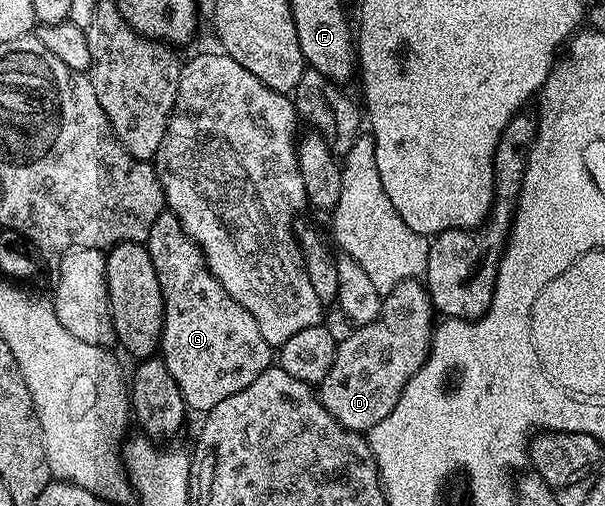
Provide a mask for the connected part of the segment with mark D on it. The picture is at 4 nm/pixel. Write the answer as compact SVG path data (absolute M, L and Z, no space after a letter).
M421 280L402 281L391 293L385 294L382 312L368 325L359 325L346 338L337 342L334 351L334 362L328 375L320 383L322 405L329 413L349 429L368 431L396 407L408 379L420 371L426 358L431 354L431 342L436 328L436 310L431 304L430 295Z

